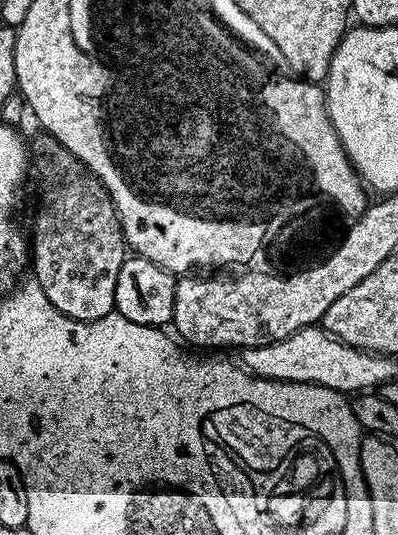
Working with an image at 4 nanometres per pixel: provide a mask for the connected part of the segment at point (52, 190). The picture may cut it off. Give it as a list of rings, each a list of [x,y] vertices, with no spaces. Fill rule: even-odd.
[[[37,132],[27,150],[32,157],[33,154],[37,157],[37,190],[41,193],[41,203],[33,218],[33,238],[31,234],[32,277],[39,288],[43,288],[47,300],[51,300],[63,316],[71,316],[71,320],[80,322],[101,320],[103,316],[114,313],[115,280],[119,280],[119,268],[123,268],[127,257],[125,234],[121,230],[121,221],[117,219],[117,210],[97,177],[67,148],[60,146],[57,139]]]

